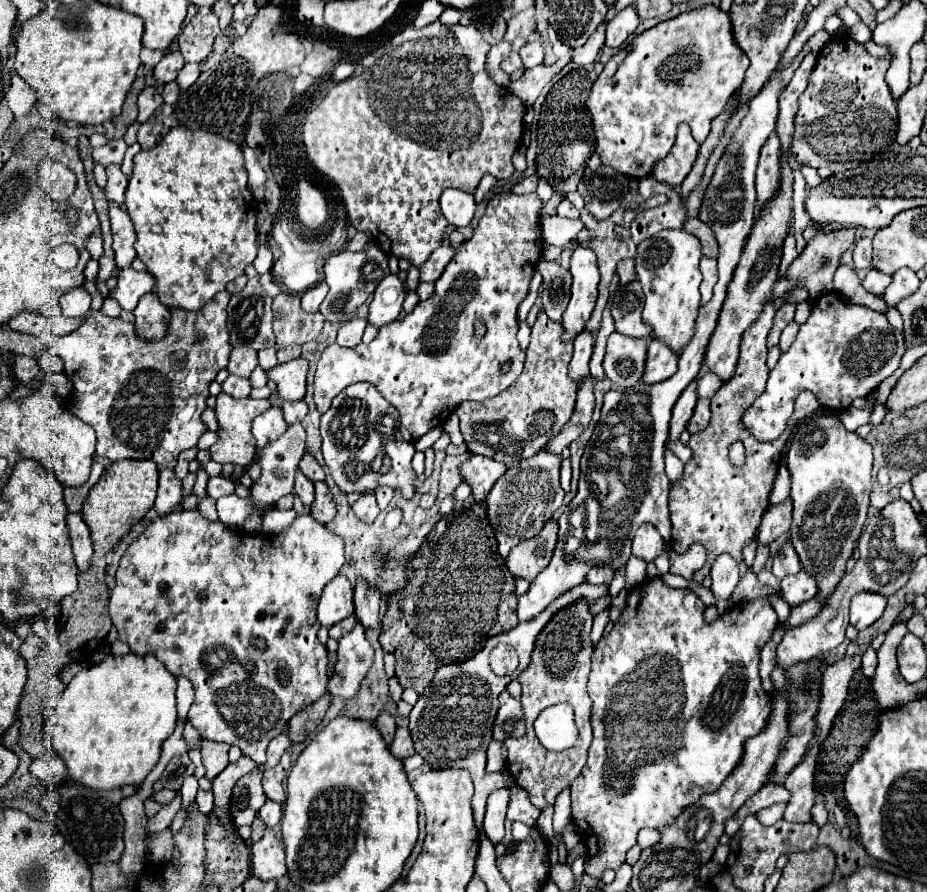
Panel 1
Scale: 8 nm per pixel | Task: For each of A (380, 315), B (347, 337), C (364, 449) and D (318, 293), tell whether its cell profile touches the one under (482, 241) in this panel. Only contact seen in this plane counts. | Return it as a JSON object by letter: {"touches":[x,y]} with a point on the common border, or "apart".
{"A":{"touches":[388,323]},"B":{"touches":[347,347]},"C":{"touches":[382,397]},"D":"apart"}

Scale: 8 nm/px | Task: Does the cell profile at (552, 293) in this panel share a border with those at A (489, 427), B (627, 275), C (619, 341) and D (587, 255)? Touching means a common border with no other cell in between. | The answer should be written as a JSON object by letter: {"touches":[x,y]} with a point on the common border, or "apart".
{"A":{"touches":[549,317]},"B":"apart","C":"apart","D":{"touches":[570,295]}}

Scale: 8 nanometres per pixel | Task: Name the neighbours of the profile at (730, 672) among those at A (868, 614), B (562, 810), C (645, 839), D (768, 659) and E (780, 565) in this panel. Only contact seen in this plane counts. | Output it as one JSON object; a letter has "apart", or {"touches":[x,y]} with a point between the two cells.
{"A":"apart","B":{"touches":[570,804]},"C":{"touches":[643,828]},"D":{"touches":[759,662]},"E":"apart"}

